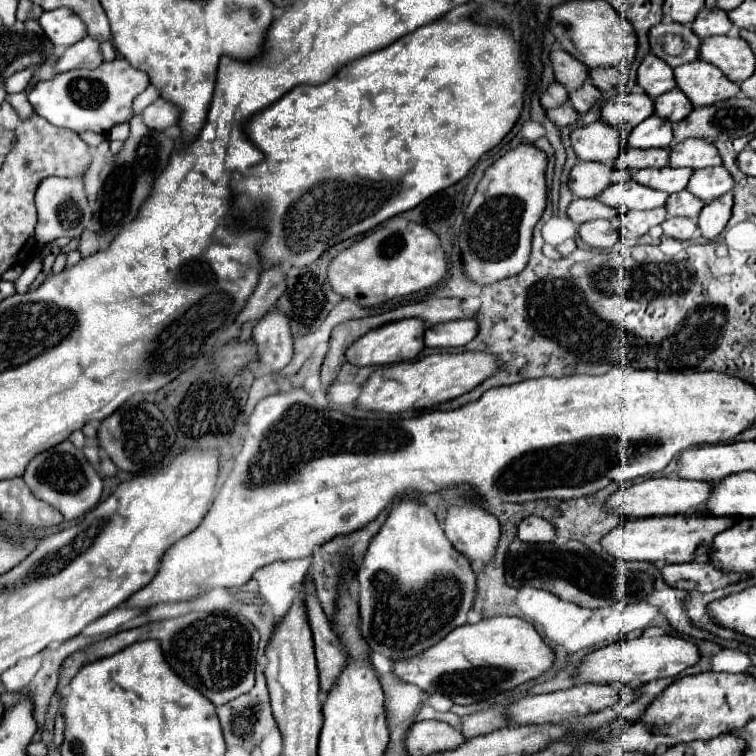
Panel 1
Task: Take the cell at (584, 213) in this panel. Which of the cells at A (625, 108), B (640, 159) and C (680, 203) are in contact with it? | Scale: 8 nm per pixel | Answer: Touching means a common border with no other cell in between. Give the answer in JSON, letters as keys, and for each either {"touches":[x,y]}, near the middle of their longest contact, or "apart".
{"A":"apart","B":"apart","C":"apart"}

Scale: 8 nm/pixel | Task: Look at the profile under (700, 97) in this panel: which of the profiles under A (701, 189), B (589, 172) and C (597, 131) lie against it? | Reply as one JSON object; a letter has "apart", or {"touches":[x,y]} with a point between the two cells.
{"A":"apart","B":"apart","C":"apart"}

